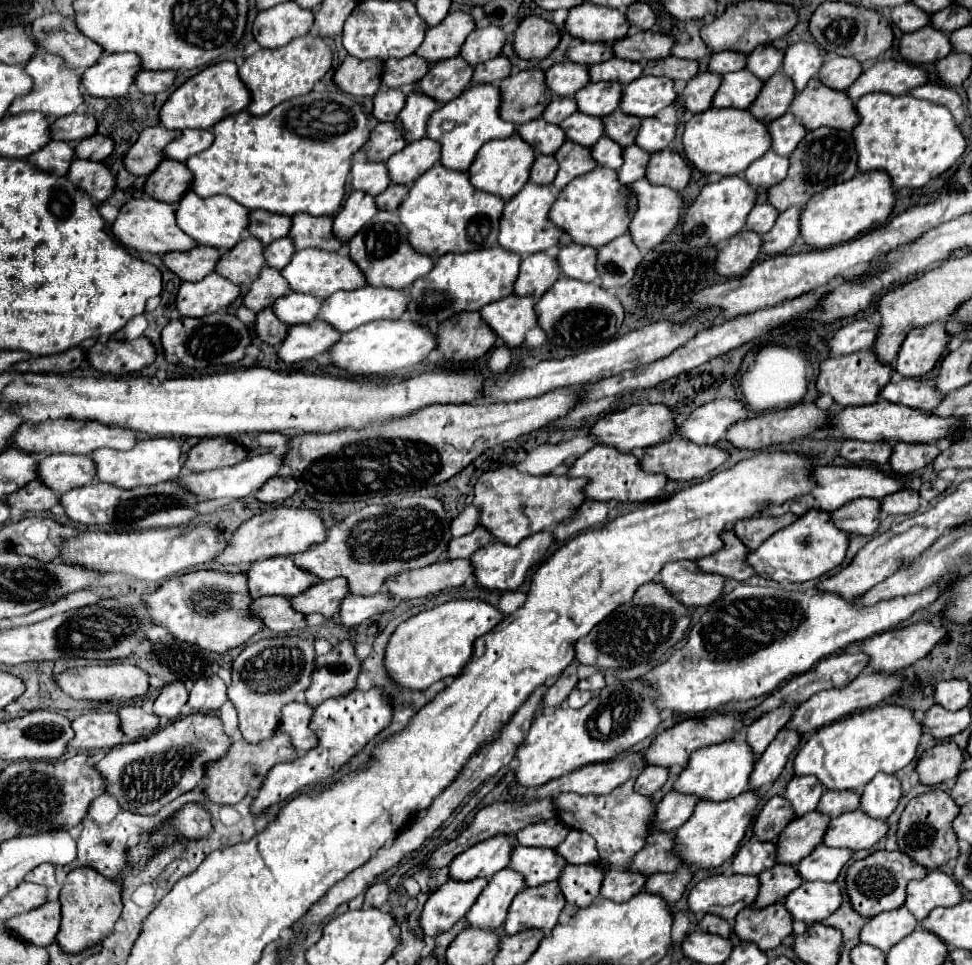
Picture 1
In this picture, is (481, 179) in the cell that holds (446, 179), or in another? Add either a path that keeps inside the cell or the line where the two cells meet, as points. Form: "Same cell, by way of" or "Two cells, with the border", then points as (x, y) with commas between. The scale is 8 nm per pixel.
Two cells, with the border (468, 172), (469, 182), (471, 182), (474, 189), (489, 194), (494, 194), (495, 196), (501, 198), (501, 200), (504, 203)

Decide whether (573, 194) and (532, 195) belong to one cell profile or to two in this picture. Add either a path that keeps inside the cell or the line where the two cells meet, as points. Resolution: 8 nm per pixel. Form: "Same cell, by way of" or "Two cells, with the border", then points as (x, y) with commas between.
Two cells, with the border (556, 192), (556, 200), (555, 202), (553, 202), (553, 206), (551, 206), (551, 211), (549, 212), (548, 219), (555, 226), (562, 228), (565, 235)

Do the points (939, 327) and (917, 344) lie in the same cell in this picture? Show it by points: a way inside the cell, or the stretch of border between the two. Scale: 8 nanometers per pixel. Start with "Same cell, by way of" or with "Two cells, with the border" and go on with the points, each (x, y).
Same cell, by way of (928, 336)

